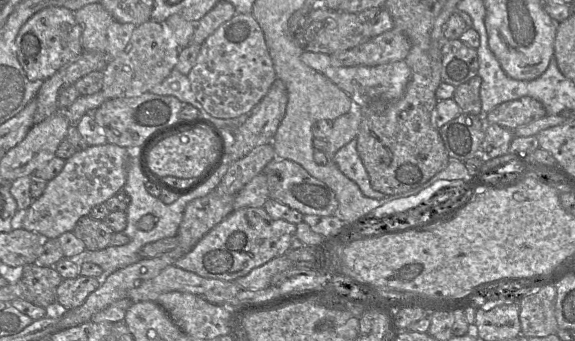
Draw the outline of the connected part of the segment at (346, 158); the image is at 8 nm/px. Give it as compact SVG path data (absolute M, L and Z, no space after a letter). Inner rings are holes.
M357 138L352 139L336 152L334 162L344 175L358 185L365 196L373 199L387 197L372 188L369 175L357 151Z

